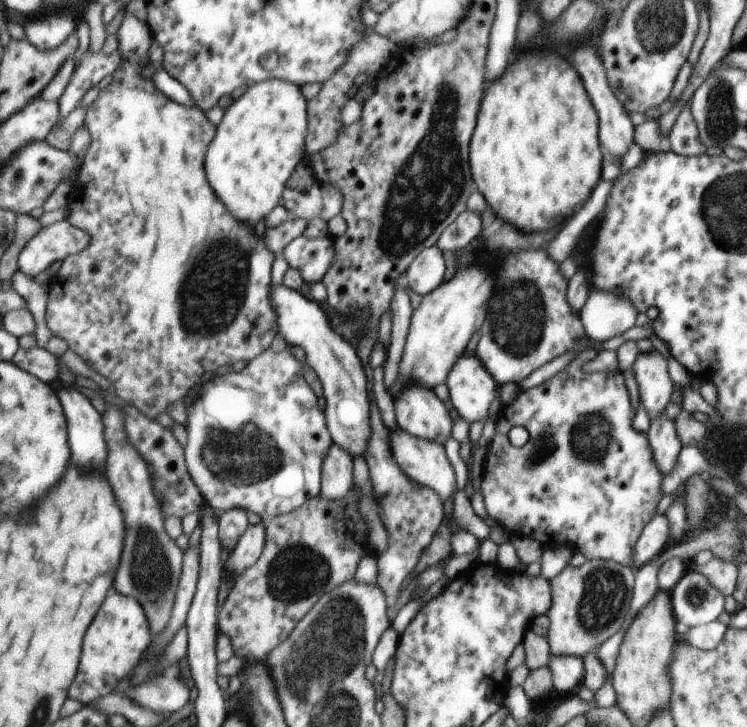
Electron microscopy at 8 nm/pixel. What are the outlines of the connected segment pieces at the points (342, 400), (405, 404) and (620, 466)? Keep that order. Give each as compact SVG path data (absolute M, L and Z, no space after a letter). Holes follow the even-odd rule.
M274 285L272 299L280 322L279 335L284 338L287 347L296 351L304 364L313 369L321 383L325 400L324 419L332 443L351 458L362 457L371 435L370 397L367 378L356 350L329 328L325 314L313 300L303 298L301 294L284 285Z
M408 387L393 398L397 427L408 436L443 446L451 434L451 418L433 390Z
M584 349L579 352L578 356L569 362L569 365L561 372L558 373L556 376L553 376L553 379L547 380L546 382L541 382L538 386L535 386L531 389L523 389L519 392L516 400L511 404L503 403L499 412L496 414L496 421L497 425L495 428L495 436L493 436L493 440L488 446L487 453L485 455L485 462L482 470L482 479L481 479L481 486L480 486L480 494L483 496L483 505L485 505L485 512L487 513L487 518L494 520L497 523L497 526L500 526L505 532L507 532L510 537L522 537L522 538L529 538L534 539L543 549L551 549L557 547L569 547L574 552L579 552L585 557L585 559L600 559L600 560L609 560L615 563L620 563L625 567L629 567L632 563L630 559L632 558L632 547L636 545L637 538L640 537L640 534L643 532L643 529L652 518L655 516L655 512L653 512L653 508L655 508L655 504L659 502L659 482L663 478L663 475L660 474L660 471L656 468L656 463L652 458L651 448L647 446L648 438L645 438L645 433L643 433L643 438L641 438L641 433L637 432L637 430L633 430L633 426L631 426L631 418L633 418L633 410L629 405L629 398L623 385L623 378L621 371L617 370L614 372L591 372L591 374L587 374L587 372L583 372L583 363L589 361L592 356L595 356L597 352L593 351L592 349ZM521 426L523 427L527 433L529 433L528 441L522 447L514 447L510 444L508 440L508 432L510 428Z

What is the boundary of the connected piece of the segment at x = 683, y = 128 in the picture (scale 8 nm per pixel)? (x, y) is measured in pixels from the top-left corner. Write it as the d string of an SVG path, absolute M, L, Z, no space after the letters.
M688 104L678 115L668 135L670 151L683 157L695 157L704 154L706 147L698 140Z

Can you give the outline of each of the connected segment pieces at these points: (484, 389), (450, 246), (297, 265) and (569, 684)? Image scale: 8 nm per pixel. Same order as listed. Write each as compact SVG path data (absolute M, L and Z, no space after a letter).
M474 354L458 359L449 372L449 378L444 383L448 387L449 400L465 422L471 424L487 418L495 394L491 378Z
M465 210L465 213L445 228L435 246L441 253L446 251L455 253L477 238L480 231L479 214Z
M297 234L282 253L290 267L297 270L307 284L322 281L330 268L332 255L333 246L329 238L312 241L301 234Z
M551 655L547 666L551 672L554 692L569 692L575 686L581 685L584 674L581 659L573 656L553 657Z

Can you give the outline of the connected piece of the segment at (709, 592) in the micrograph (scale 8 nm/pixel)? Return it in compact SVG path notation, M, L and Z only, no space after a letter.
M694 566L686 570L669 594L672 611L675 613L675 622L678 626L705 625L716 621L717 617L724 612L724 597L709 585L705 576L701 575Z

